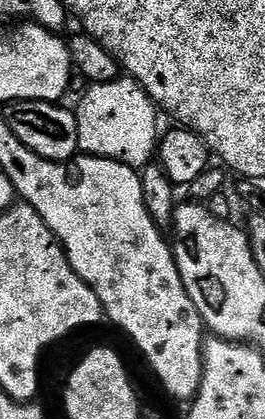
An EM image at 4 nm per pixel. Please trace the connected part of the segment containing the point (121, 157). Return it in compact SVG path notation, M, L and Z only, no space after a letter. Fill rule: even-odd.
M121 77L114 82L93 83L87 89L80 104L74 107L80 151L137 169L151 164L158 151L158 108L143 87L131 77Z

